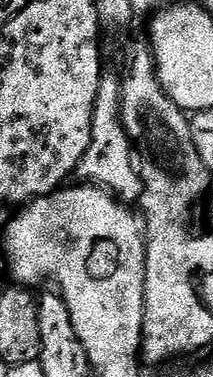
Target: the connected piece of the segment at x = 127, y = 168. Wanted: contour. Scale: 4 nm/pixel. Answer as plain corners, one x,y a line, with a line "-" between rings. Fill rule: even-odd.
105,72
100,78
98,99
91,127
90,147
80,160
76,175
79,180
113,191
125,203
139,202
144,190
143,181
134,158
134,147
121,122
121,78

